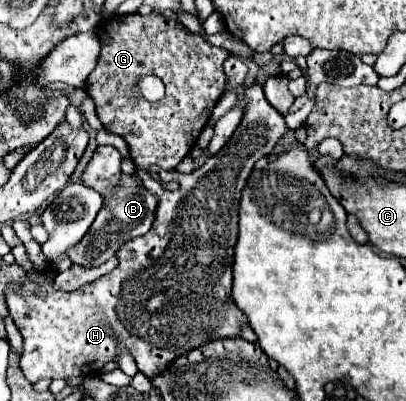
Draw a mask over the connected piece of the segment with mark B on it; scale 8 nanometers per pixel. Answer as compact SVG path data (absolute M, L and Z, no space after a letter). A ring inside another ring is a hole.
M120 185L112 191L112 197L104 197L104 207L96 215L96 221L92 223L88 233L66 251L66 255L70 257L72 263L84 265L84 267L106 263L110 257L114 257L114 253L118 251L120 245L124 245L132 237L148 233L154 223L154 215L156 215L156 197L154 195L150 195L140 185L134 185L134 187Z

